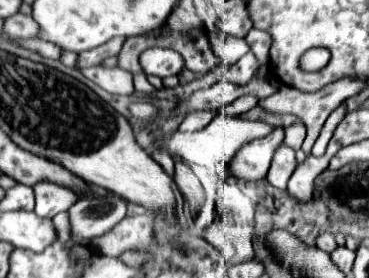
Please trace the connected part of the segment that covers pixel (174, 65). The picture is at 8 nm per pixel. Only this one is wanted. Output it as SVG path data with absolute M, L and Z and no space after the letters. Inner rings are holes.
M148 49L140 55L140 65L146 75L156 75L156 77L168 77L168 75L178 75L180 69L184 67L184 61L180 53L172 49Z

